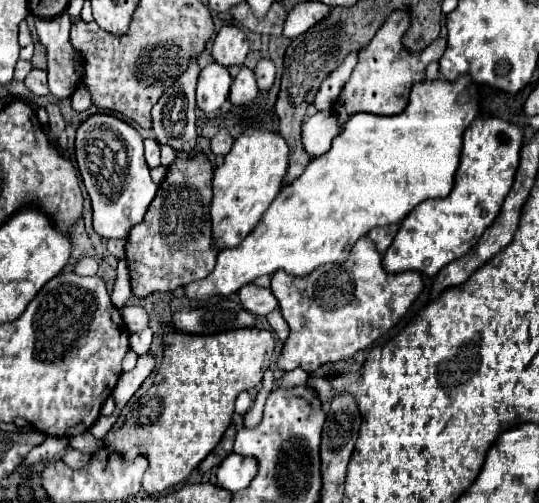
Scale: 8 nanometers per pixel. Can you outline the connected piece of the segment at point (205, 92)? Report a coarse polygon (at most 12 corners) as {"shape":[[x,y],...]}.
{"shape":[[208,64],[196,86],[202,112],[216,112],[228,98],[230,74]]}

